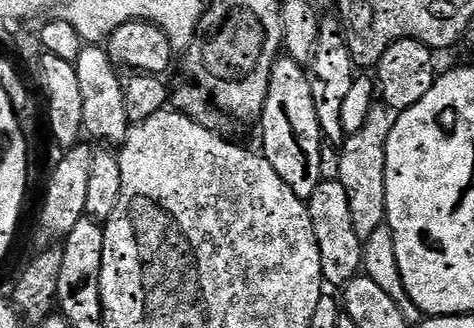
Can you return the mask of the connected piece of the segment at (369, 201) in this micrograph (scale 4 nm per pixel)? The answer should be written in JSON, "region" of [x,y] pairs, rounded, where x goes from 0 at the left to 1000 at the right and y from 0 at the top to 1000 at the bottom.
{"region":[[[795,323],[785,329],[781,360],[772,360],[764,396],[741,405],[715,454],[717,527],[713,546],[730,567],[730,604],[738,604],[738,665],[747,677],[747,713],[766,738],[814,680],[814,433],[831,384],[835,354],[825,329]]]}

